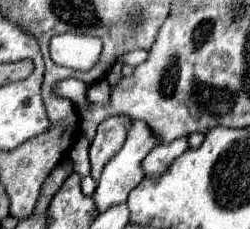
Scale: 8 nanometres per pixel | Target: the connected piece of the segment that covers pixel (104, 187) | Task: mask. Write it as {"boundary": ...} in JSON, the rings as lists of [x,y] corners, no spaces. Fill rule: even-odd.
{"boundary":[[[136,120],[128,130],[128,138],[126,138],[124,146],[104,166],[104,172],[102,172],[102,178],[100,178],[100,188],[96,188],[96,192],[94,192],[94,200],[96,200],[96,206],[98,206],[100,212],[104,212],[110,206],[116,206],[120,202],[126,202],[130,190],[144,180],[144,170],[142,170],[140,162],[148,156],[148,152],[154,146],[156,146],[156,134],[152,134],[152,130],[148,130],[148,126],[144,126],[144,122]]]}

